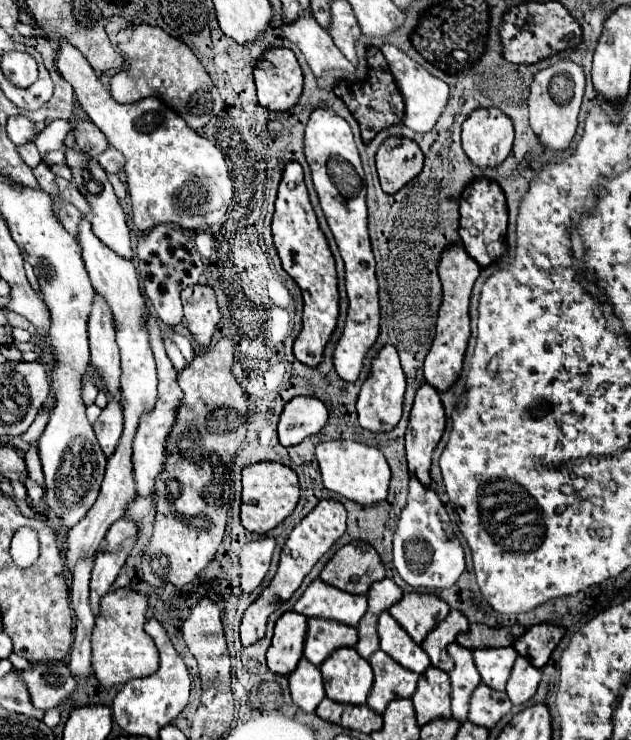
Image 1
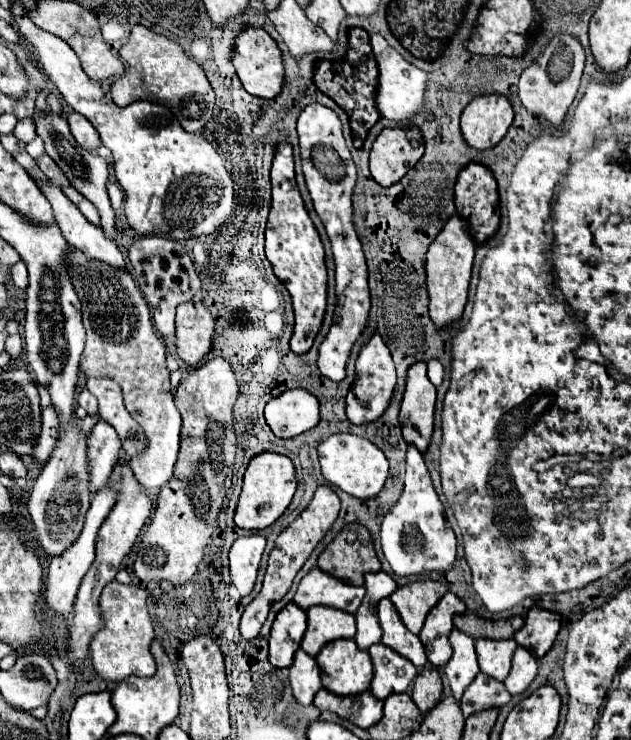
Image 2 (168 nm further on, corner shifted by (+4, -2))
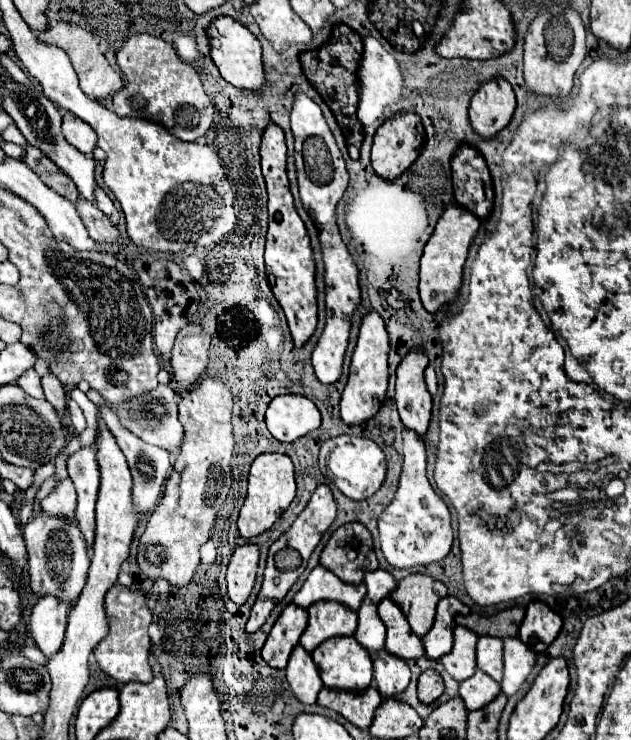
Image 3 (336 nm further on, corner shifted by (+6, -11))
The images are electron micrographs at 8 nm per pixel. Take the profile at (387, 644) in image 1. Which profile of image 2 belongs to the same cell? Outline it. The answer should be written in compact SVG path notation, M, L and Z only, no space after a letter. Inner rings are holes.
M382 599L378 603L378 619L380 619L382 631L384 631L384 635L382 635L384 645L394 649L402 657L410 659L416 667L422 667L428 661L426 649L422 647L418 635L414 635L406 629L406 625L402 623L402 619L390 599Z

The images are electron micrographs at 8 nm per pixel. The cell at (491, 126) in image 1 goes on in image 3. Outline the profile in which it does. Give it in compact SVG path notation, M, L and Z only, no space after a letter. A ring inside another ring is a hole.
M504 78L480 86L470 102L470 126L482 138L492 138L504 130L514 114L516 96Z

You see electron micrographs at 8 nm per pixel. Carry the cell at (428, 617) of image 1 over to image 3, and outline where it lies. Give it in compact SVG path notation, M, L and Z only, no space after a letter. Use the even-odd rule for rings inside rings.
M422 574L406 576L390 594L390 598L402 608L412 632L420 638L432 628L436 604L444 596L448 596L446 586Z

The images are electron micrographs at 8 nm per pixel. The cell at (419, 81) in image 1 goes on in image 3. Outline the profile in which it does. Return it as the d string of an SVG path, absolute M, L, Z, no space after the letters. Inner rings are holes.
M366 36L364 38L364 56L362 56L362 64L358 68L358 78L360 78L358 118L364 126L370 126L372 122L376 122L382 116L386 106L402 100L404 76L402 76L402 70L400 70L398 62L384 50L384 46L376 38Z

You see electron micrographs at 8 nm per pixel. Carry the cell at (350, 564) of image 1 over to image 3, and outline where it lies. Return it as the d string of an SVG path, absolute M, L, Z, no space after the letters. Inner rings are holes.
M360 522L340 526L324 546L320 564L348 584L360 584L366 572L378 570L372 536L366 526ZM344 544L352 544L352 548L344 548Z

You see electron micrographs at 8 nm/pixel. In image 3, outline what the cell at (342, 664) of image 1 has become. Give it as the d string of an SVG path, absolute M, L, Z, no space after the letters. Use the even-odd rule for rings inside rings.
M352 636L330 638L312 652L312 658L324 686L330 690L360 692L372 682L370 654L364 652Z

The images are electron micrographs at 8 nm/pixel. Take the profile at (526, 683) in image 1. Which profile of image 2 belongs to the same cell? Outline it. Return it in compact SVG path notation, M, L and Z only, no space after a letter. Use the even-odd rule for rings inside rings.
M518 645L514 651L514 657L512 657L512 671L504 679L506 689L512 695L524 693L528 689L528 685L532 683L532 679L536 677L536 669L538 669L538 659L534 655L530 655L530 651L526 651L524 647Z

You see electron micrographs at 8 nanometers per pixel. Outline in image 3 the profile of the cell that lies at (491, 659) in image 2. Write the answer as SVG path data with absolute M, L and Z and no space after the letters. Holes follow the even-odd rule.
M494 636L478 638L478 650L476 650L478 668L486 672L490 678L494 678L496 682L502 682L502 672L504 672L502 648L504 648L504 642L496 640Z

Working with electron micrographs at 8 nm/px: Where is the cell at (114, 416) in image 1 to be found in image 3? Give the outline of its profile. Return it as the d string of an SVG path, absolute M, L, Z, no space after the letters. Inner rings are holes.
M96 444L80 448L70 460L68 460L68 474L74 482L74 488L78 492L78 506L76 506L76 522L80 524L80 530L84 532L88 548L94 540L94 506L98 498L98 486L100 486L100 468L96 460Z

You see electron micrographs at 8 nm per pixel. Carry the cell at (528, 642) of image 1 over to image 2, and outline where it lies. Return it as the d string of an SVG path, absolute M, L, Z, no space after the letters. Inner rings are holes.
M532 605L526 615L524 627L516 631L514 639L518 645L530 649L536 657L544 657L552 647L558 631L560 631L560 615Z

